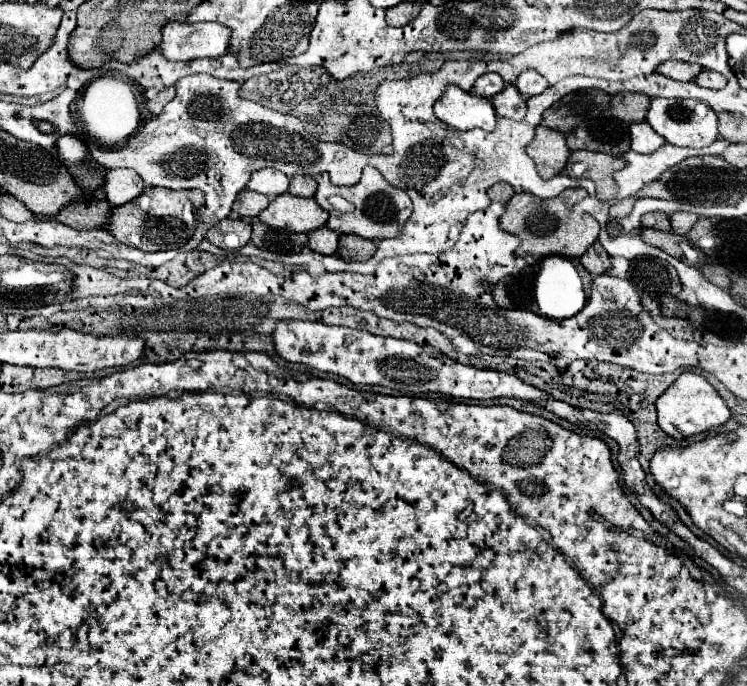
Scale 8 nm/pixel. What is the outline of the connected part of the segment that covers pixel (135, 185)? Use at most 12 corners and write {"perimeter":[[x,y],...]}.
{"perimeter":[[109,169],[105,193],[115,207],[137,199],[143,179],[131,169]]}

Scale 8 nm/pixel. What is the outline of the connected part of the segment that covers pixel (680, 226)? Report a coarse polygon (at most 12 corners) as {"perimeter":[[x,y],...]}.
{"perimeter":[[677,211],[671,215],[671,227],[677,235],[687,235],[697,223],[695,213]]}

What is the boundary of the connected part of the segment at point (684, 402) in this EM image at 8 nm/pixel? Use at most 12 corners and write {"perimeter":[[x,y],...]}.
{"perimeter":[[685,371],[657,399],[675,439],[731,417],[703,375]]}

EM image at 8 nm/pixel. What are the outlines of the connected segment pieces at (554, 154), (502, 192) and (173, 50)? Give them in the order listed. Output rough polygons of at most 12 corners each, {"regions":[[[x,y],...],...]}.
{"regions":[[[539,125],[527,155],[543,179],[565,169],[563,133]],[[507,183],[489,189],[489,199],[507,205],[515,191]],[[167,23],[161,53],[169,61],[221,57],[221,23]]]}

